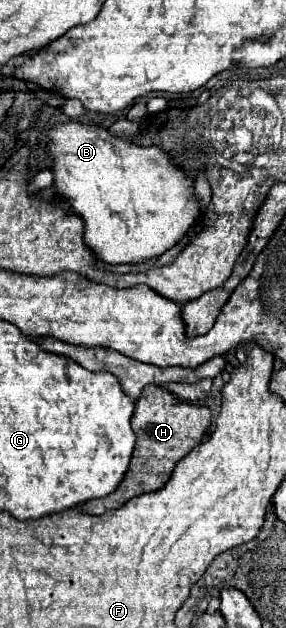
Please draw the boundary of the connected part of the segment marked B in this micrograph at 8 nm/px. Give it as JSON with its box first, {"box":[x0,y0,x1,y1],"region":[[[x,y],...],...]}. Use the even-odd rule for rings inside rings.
{"box":[47,122,203,264],"region":[[[85,122],[55,124],[47,132],[47,152],[51,158],[53,186],[59,202],[69,204],[69,212],[83,218],[85,246],[93,248],[99,260],[107,264],[139,264],[159,258],[173,248],[203,214],[193,190],[193,178],[185,178],[179,166],[165,158],[165,150],[143,148],[131,140],[109,134],[107,128]]]}

